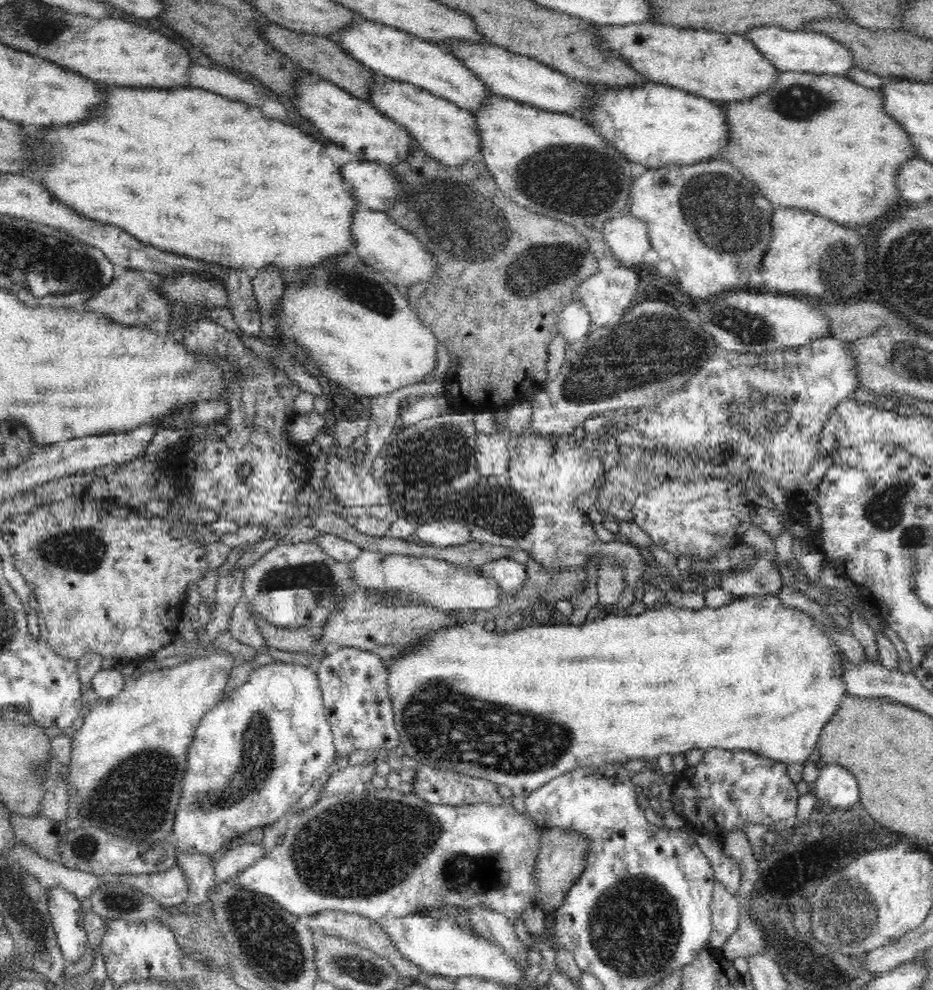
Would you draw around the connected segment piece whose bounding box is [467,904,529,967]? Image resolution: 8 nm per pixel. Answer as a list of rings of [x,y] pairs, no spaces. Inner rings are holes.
[[[474,904],[469,912],[467,917],[470,918],[473,931],[502,945],[510,956],[516,956],[517,960],[522,961],[522,965],[529,967],[526,964],[528,948],[516,935],[514,926],[507,915],[496,912],[483,904]]]

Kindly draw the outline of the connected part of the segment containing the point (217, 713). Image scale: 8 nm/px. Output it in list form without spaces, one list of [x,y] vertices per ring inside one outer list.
[[[282,661],[256,666],[246,684],[228,692],[225,699],[202,718],[199,726],[195,729],[191,744],[188,745],[187,766],[184,770],[180,798],[174,812],[174,826],[172,826],[173,834],[178,841],[178,852],[187,855],[213,856],[218,850],[232,846],[236,838],[248,832],[248,830],[274,824],[287,814],[296,802],[321,779],[323,773],[332,765],[336,757],[337,750],[334,745],[334,736],[324,713],[321,684],[316,669],[300,664],[282,663]]]

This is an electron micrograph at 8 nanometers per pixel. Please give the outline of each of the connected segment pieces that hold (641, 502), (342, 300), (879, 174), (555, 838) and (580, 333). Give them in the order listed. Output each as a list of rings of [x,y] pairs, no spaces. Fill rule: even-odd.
[[[696,478],[696,480],[680,480],[680,482],[672,480],[634,500],[632,521],[638,524],[655,544],[670,554],[676,557],[695,555],[708,560],[724,548],[740,546],[743,543],[743,534],[753,525],[750,512],[756,510],[756,501],[750,494],[746,494],[744,488],[736,488],[736,484],[732,484],[730,480],[728,482],[716,478]]]
[[[347,256],[330,260],[328,264],[322,264],[322,268],[300,271],[314,280],[310,280],[310,284],[306,284],[306,288],[302,288],[300,292],[296,288],[284,290],[276,334],[301,344],[303,352],[314,361],[323,379],[332,380],[362,398],[368,396],[369,400],[392,394],[412,384],[420,384],[436,370],[436,348],[440,345],[440,340],[431,328],[423,324],[407,298],[381,272],[364,263],[351,263]]]
[[[782,71],[774,90],[745,102],[720,105],[728,112],[733,133],[729,151],[720,159],[738,164],[744,175],[750,176],[750,180],[754,180],[758,188],[774,200],[774,204],[806,208],[840,225],[862,226],[882,220],[902,202],[898,190],[898,168],[907,160],[917,158],[917,147],[905,124],[888,111],[881,89],[866,88],[845,76]]]
[[[550,828],[542,835],[542,852],[540,853],[540,858],[538,858],[536,872],[536,875],[540,877],[541,887],[541,896],[537,906],[545,910],[547,914],[550,915],[551,912],[564,904],[568,891],[585,871],[586,860],[588,860],[586,852],[590,850],[590,842],[592,841],[588,839],[588,836],[584,836],[581,832],[570,828]]]
[[[576,299],[564,308],[558,326],[559,333],[564,336],[567,344],[585,340],[586,334],[594,328],[588,309]]]

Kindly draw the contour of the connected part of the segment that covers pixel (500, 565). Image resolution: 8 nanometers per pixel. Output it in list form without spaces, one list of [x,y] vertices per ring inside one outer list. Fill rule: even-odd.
[[[502,557],[483,564],[481,572],[494,580],[499,580],[498,584],[503,594],[509,596],[515,596],[527,579],[527,565],[510,557]]]

